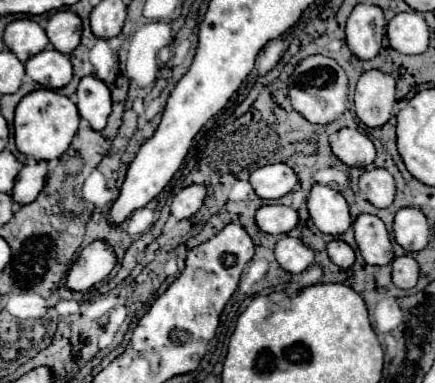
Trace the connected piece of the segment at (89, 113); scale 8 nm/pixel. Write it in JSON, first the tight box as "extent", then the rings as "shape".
{"extent":[77,75,111,129],"shape":[[[87,75],[77,87],[77,107],[79,115],[91,123],[95,129],[103,129],[111,113],[111,93],[107,85],[95,77]]]}

